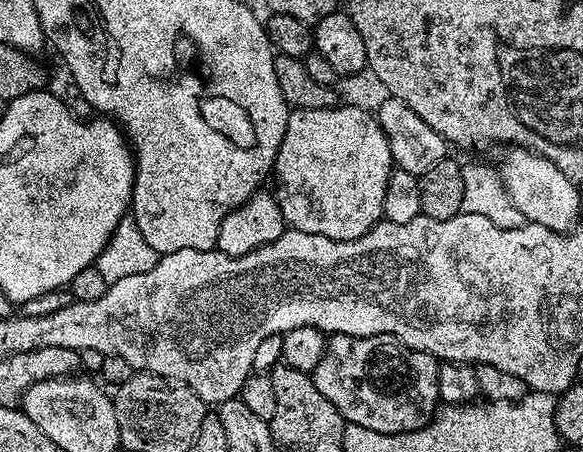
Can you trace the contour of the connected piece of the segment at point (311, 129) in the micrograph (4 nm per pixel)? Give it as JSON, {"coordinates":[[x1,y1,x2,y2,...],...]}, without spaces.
{"coordinates":[[343,104,334,108,322,108,321,110,305,110,304,108,296,108,288,115,287,125,285,126,285,138,279,147,279,153,275,159,273,169,274,179,279,179,279,192,277,191,277,199,281,206,281,214,284,221,294,231,304,232,305,234,321,234,330,240,352,240,353,238,361,238,361,234,365,234,372,226,378,224,383,219,383,207,385,206,385,190,389,186,389,178,393,171,393,161,391,159,391,150,389,142,385,138,385,130,381,130,379,125,379,117,374,112,366,112,365,110,355,109,351,105]]}

